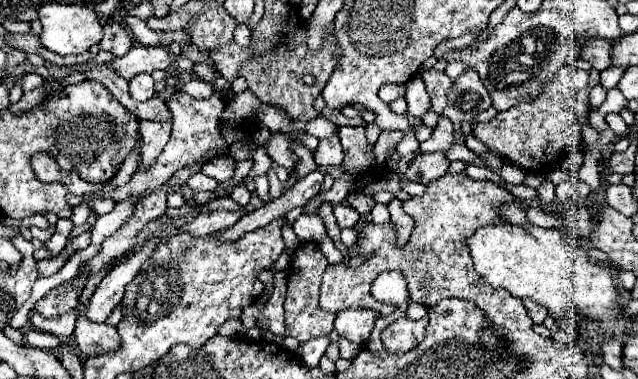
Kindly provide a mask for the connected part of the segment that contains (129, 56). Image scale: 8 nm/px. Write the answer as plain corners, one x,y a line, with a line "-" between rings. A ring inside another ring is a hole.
132,47
124,57
110,61
114,71
130,81
138,73
154,73
158,69
168,69
174,63
174,55
166,47

